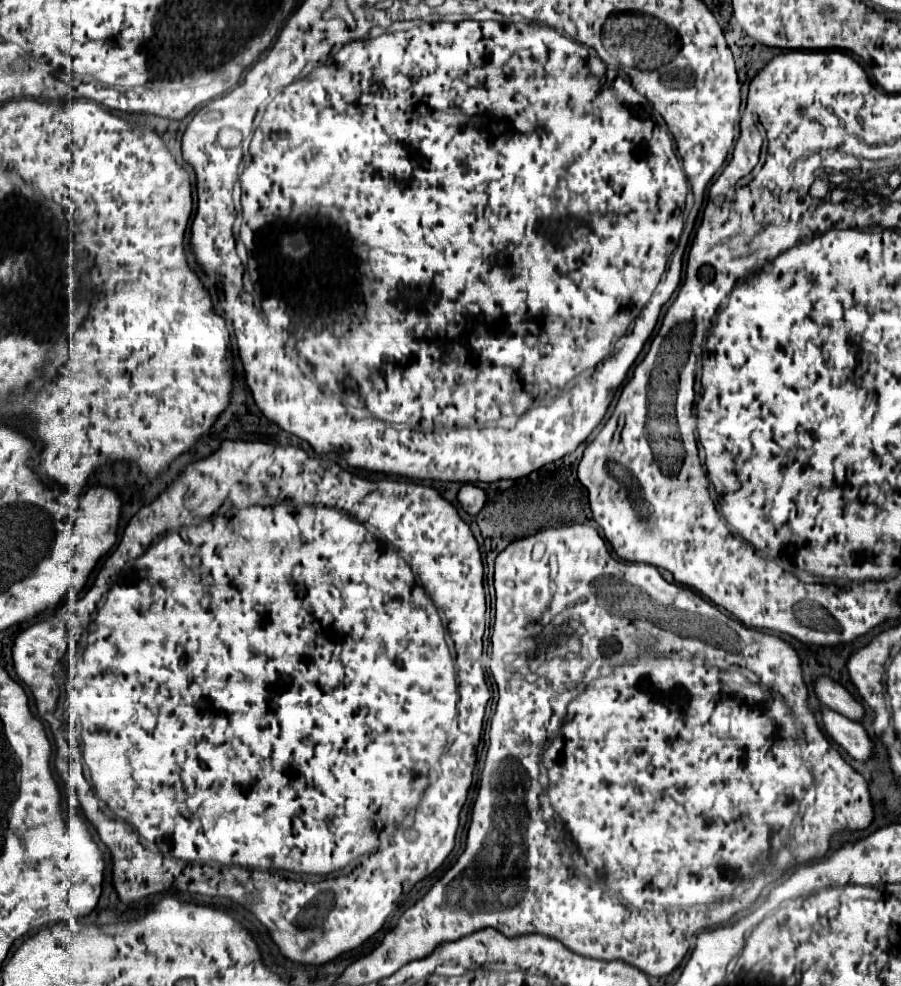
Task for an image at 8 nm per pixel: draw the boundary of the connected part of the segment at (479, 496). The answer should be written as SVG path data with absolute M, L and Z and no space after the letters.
M463 484L459 494L457 494L457 500L461 504L461 508L467 512L467 514L477 514L483 504L485 504L485 492L473 484Z

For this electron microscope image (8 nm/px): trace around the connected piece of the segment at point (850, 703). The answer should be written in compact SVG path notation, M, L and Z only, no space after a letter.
M815 676L813 690L821 700L821 704L829 706L831 710L837 710L843 716L849 716L851 720L863 718L863 706L841 684L831 680L829 676Z

